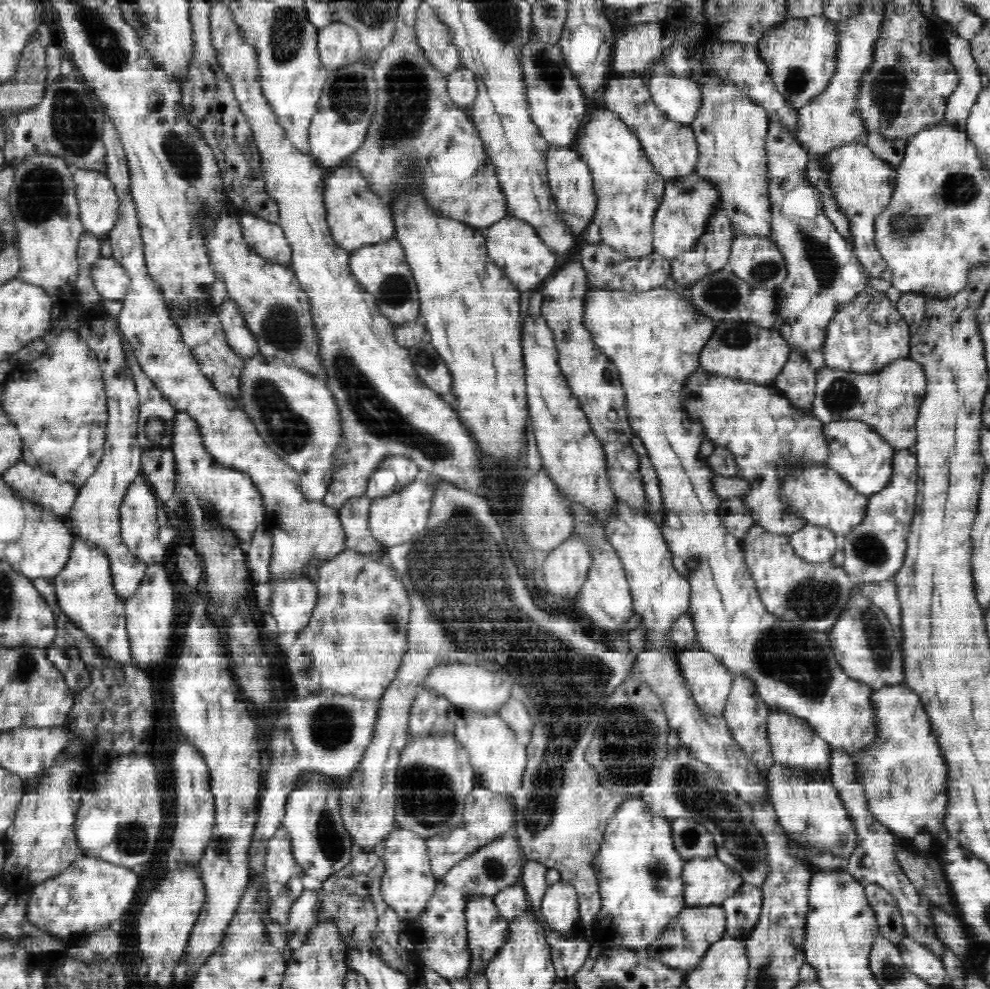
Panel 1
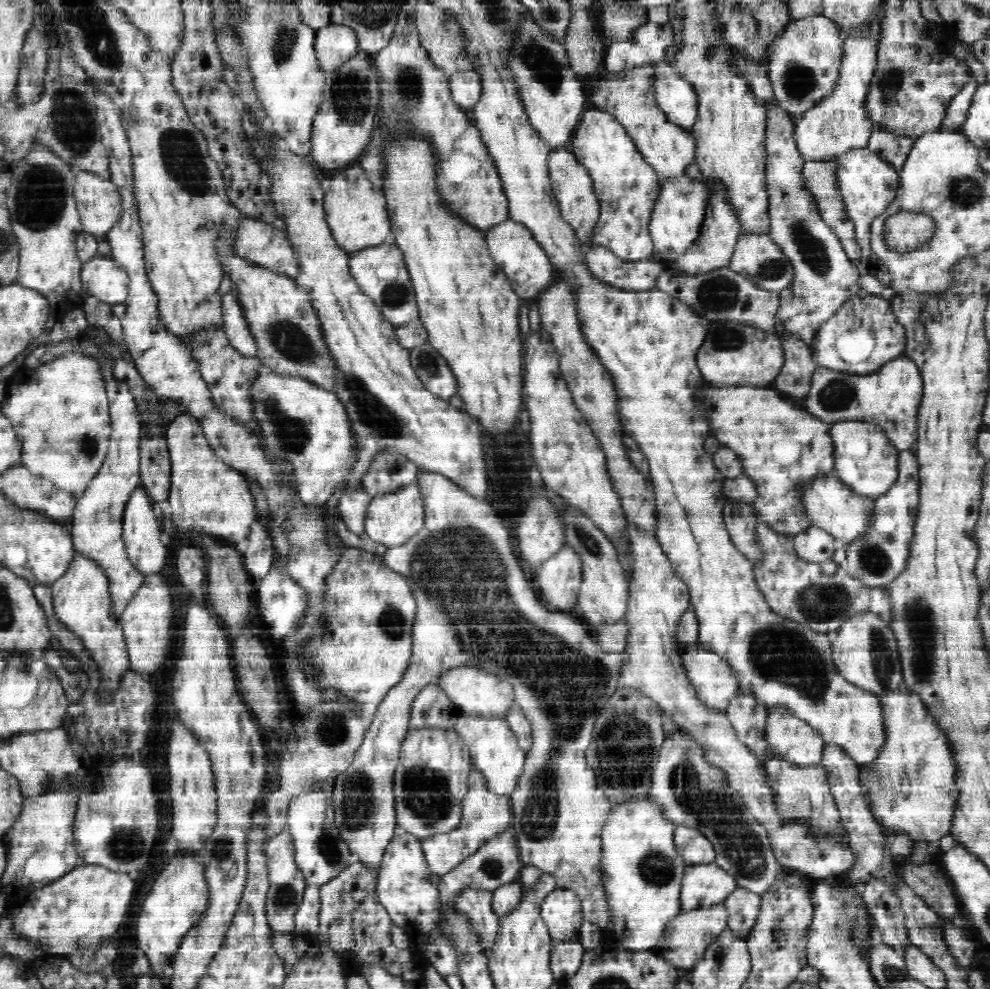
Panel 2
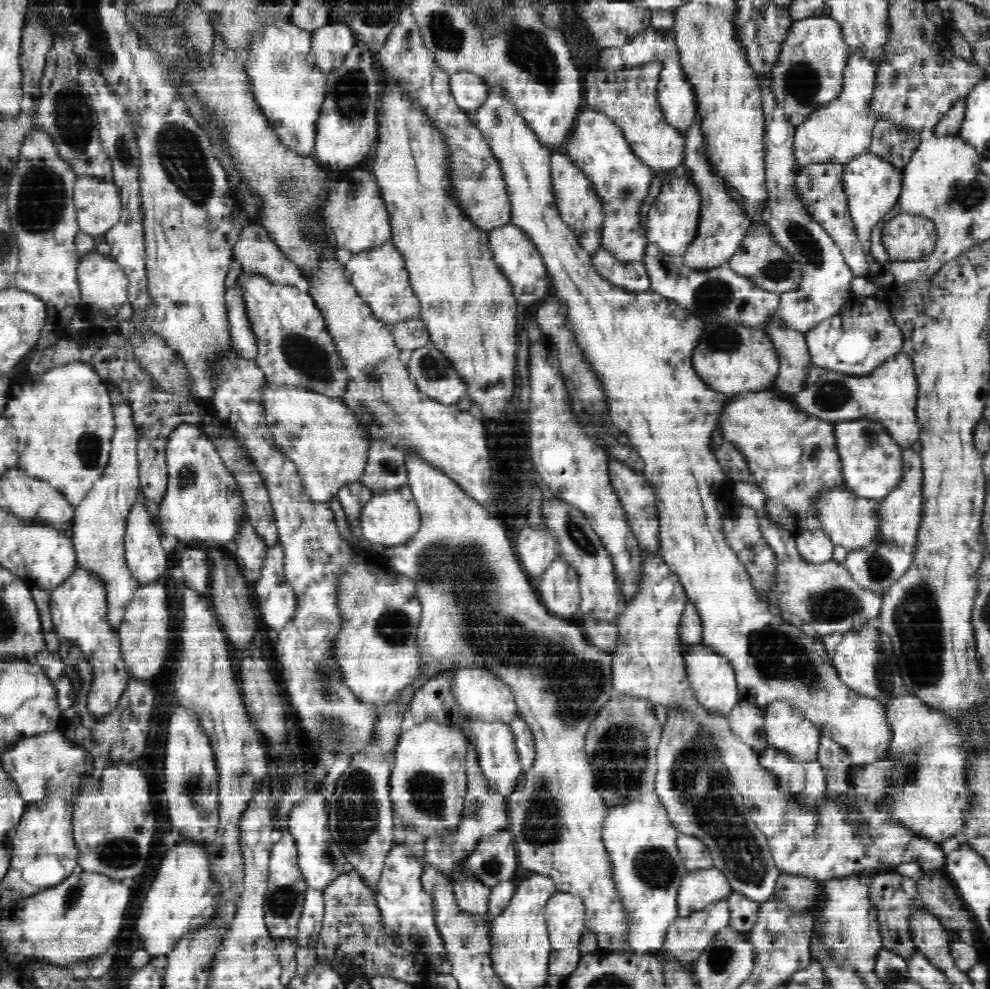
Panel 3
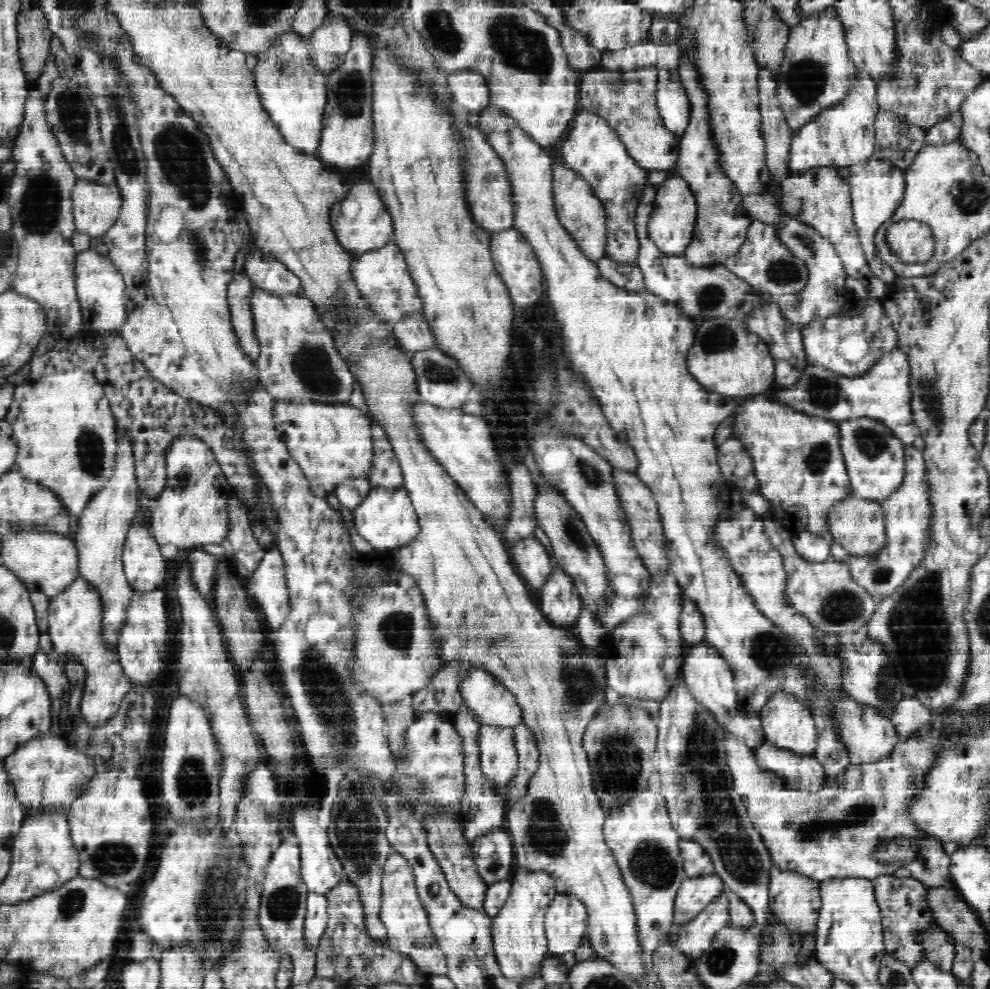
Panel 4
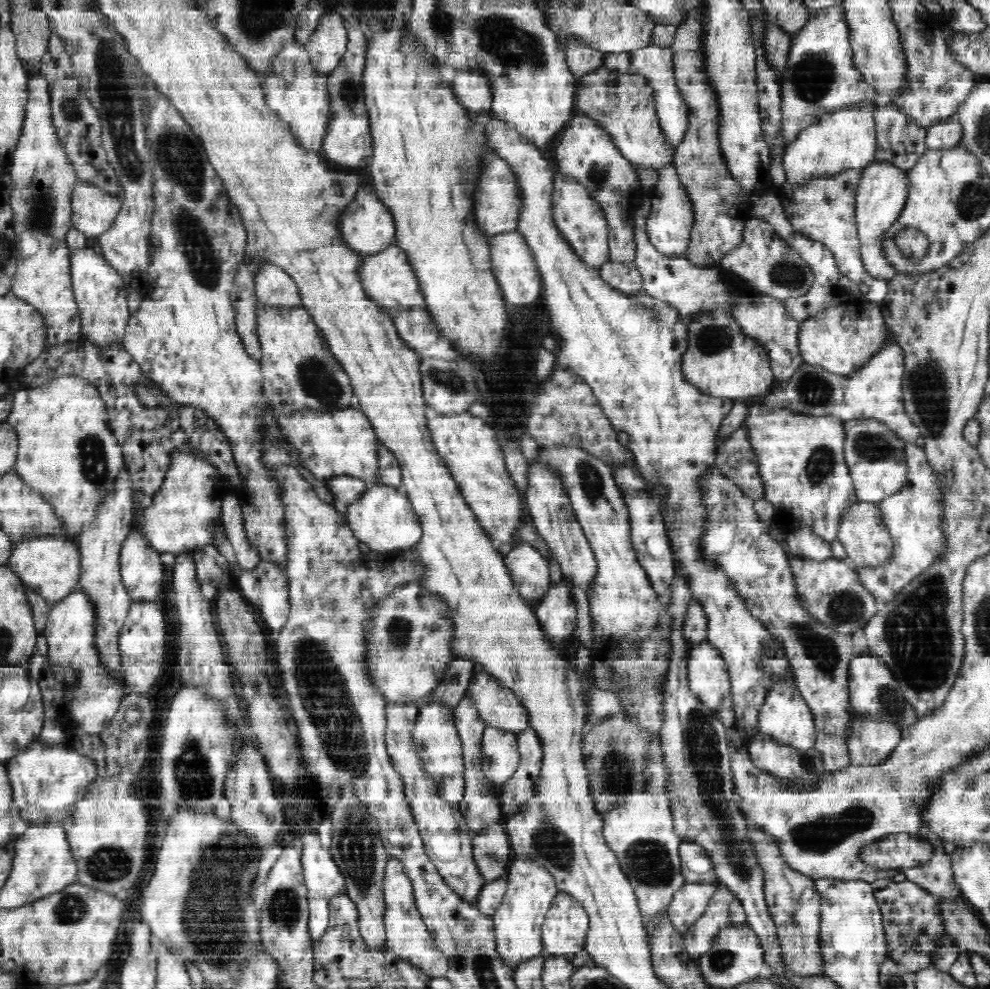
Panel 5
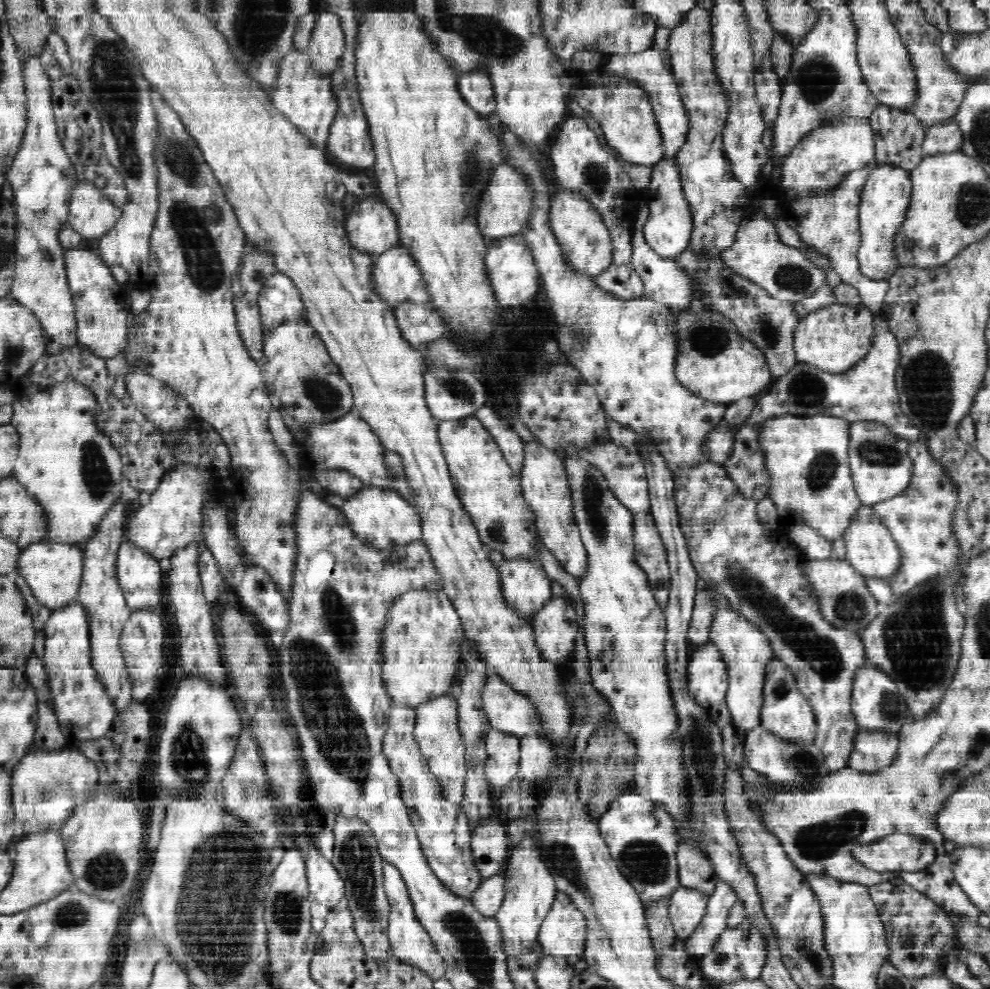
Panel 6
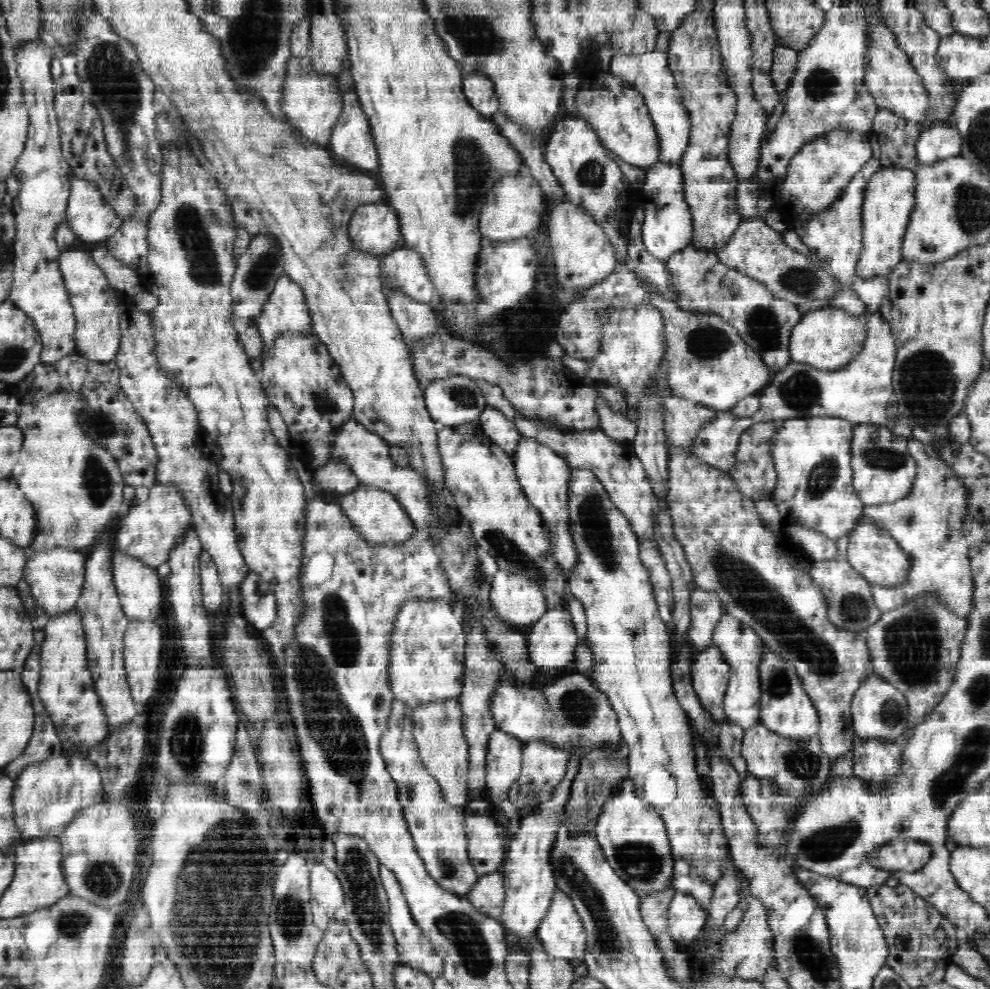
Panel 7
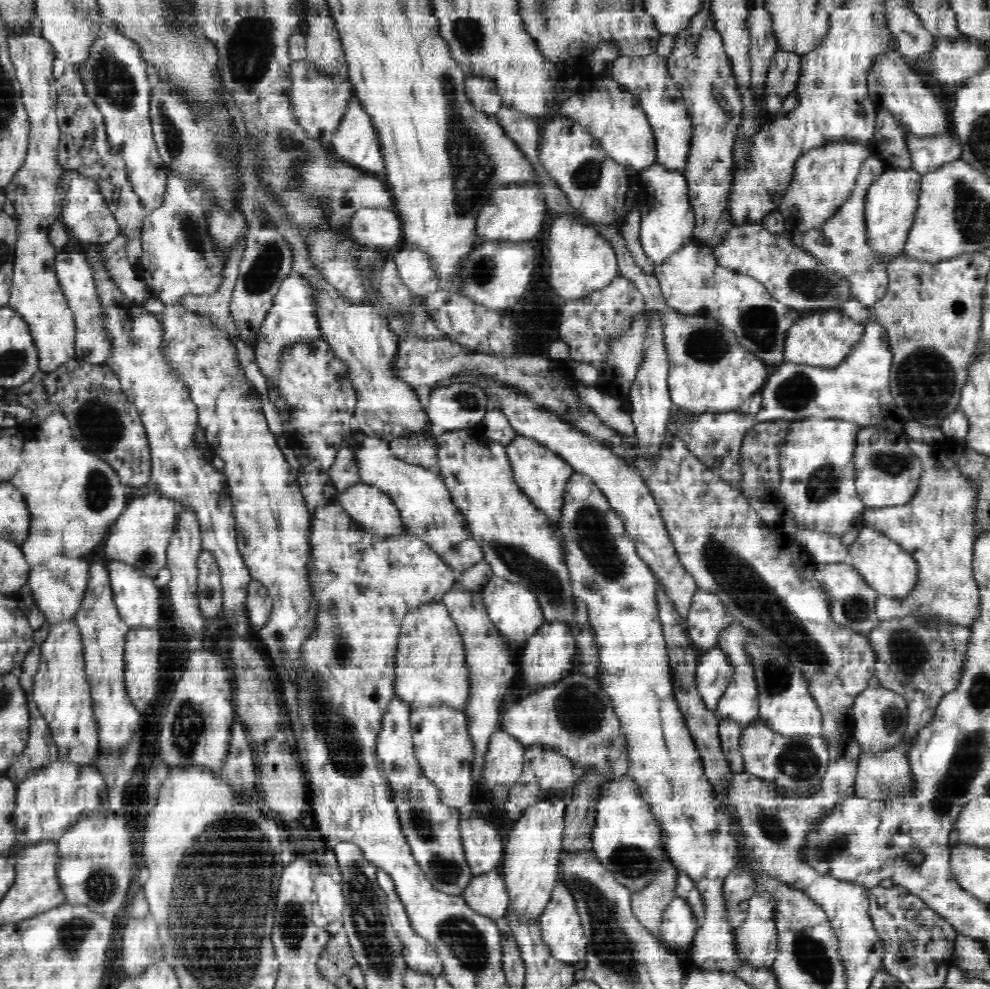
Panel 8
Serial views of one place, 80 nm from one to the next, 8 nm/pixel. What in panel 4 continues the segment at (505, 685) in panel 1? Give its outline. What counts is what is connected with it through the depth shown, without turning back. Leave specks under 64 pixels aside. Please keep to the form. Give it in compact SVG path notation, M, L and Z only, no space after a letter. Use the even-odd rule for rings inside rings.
M470 668L459 682L462 706L482 725L513 728L523 723L516 697L487 670Z

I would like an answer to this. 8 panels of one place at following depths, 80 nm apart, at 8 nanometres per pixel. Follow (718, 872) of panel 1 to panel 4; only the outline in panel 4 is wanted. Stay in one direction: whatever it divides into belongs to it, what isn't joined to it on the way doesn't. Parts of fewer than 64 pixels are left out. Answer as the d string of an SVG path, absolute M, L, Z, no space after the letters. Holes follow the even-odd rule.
M716 873L687 877L678 889L673 910L676 926L685 926L726 890L724 880Z

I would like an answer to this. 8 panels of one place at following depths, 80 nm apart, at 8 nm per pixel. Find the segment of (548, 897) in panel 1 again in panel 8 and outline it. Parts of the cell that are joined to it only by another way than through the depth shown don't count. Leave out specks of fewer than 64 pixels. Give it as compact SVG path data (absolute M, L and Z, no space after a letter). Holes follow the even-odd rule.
M561 880L556 883L550 902L537 921L543 942L554 959L574 965L585 958L587 941L581 918L574 897Z

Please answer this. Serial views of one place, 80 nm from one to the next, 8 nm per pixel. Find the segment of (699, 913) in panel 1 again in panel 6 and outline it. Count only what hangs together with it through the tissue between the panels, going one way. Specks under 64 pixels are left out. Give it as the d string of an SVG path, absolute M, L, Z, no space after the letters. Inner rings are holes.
M718 879L714 892L709 895L702 923L686 940L685 949L689 955L699 959L711 952L718 938L727 930L730 909L738 901L732 887Z

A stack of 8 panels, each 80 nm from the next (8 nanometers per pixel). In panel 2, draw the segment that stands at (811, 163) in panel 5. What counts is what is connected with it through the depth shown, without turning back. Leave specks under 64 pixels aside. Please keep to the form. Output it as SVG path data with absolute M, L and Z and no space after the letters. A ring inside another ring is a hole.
M882 12L874 13L867 23L844 36L839 76L834 89L794 122L795 141L805 162L834 162L835 157L847 149L867 148L873 124L867 117L863 102L866 100L867 89L870 88L870 80L874 77L877 64L881 37L880 18Z

